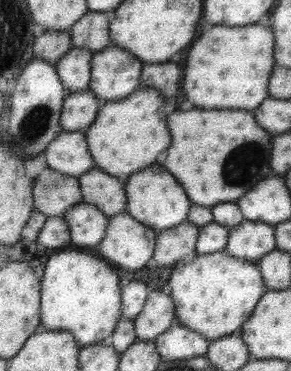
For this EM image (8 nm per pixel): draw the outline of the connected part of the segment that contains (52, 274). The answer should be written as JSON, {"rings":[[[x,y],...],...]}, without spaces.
{"rings":[[[64,251],[46,263],[42,276],[40,297],[41,330],[71,333],[80,347],[91,346],[106,339],[116,328],[121,318],[121,288],[125,279],[120,279],[116,269],[104,258],[80,251]]]}

